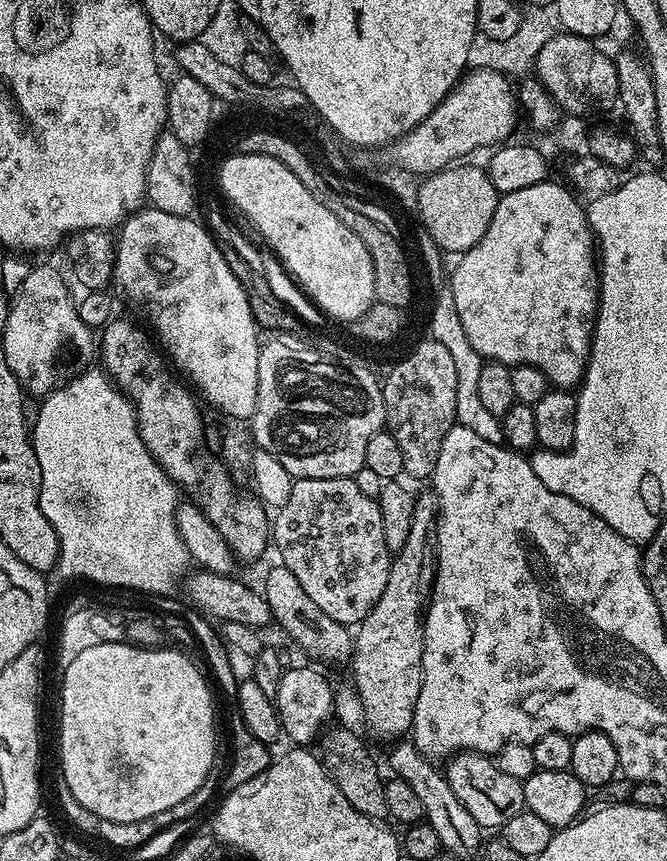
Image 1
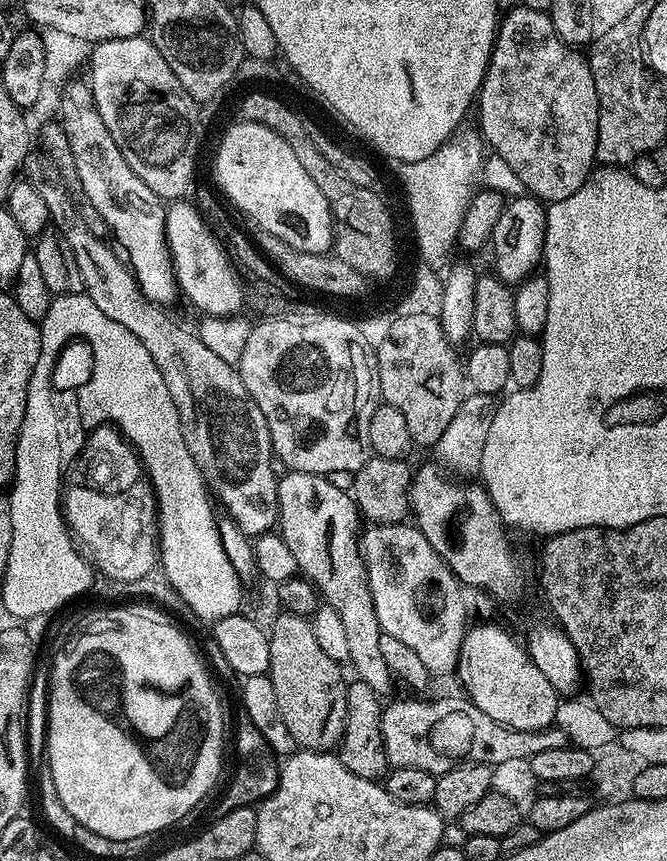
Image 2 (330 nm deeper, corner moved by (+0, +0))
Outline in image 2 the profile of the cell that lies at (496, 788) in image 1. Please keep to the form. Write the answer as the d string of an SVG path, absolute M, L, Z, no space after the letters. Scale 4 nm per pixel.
M285 471L276 482L276 514L278 517L278 531L280 537L290 546L290 554L294 554L298 562L300 572L326 599L327 607L338 610L342 618L342 626L345 627L346 638L349 644L348 660L352 664L356 673L355 677L360 679L379 696L394 686L389 667L383 661L380 638L382 631L375 616L375 610L371 601L367 586L367 572L364 569L363 558L360 554L360 542L358 539L358 529L362 524L362 517L356 510L356 503L352 500L347 491L344 492L327 476L310 474L309 472Z

